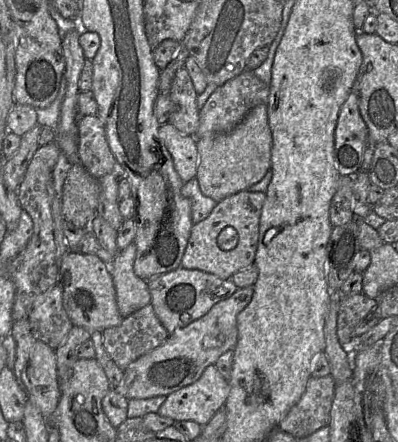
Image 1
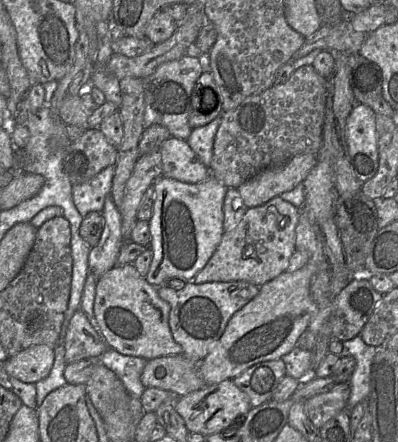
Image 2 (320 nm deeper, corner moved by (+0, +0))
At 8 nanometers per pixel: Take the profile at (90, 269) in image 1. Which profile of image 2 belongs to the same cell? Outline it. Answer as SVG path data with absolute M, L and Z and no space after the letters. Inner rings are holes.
M133 264L117 265L97 278L96 322L110 348L123 355L150 360L182 354L183 348L174 340L169 326L170 309L169 303L159 296L157 287L148 283Z

